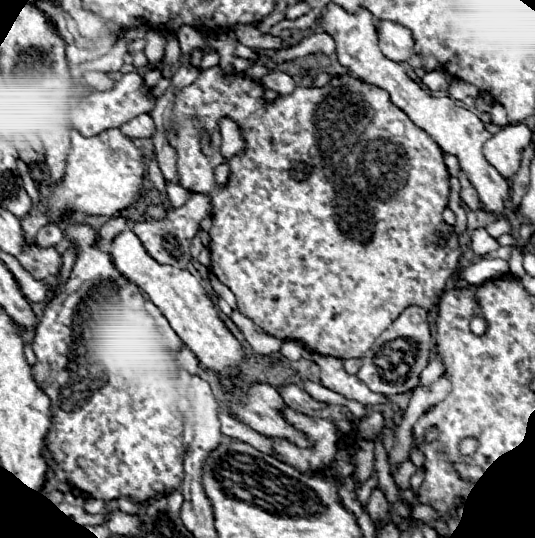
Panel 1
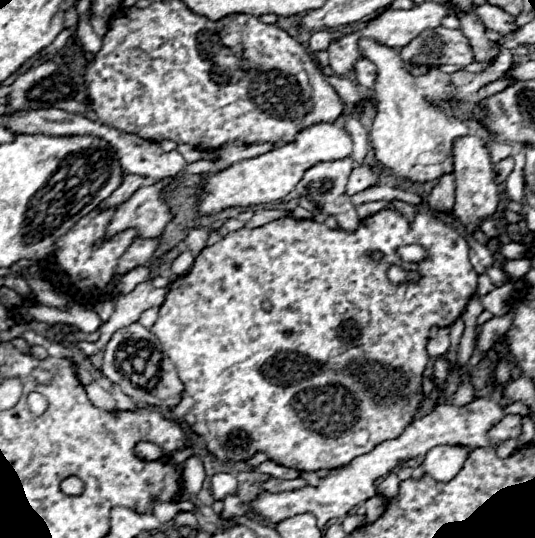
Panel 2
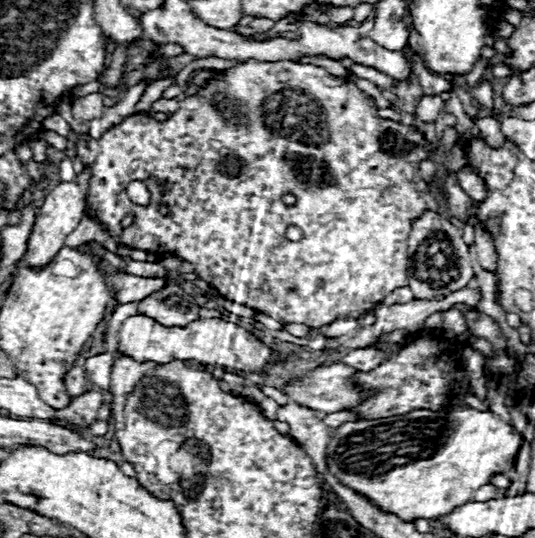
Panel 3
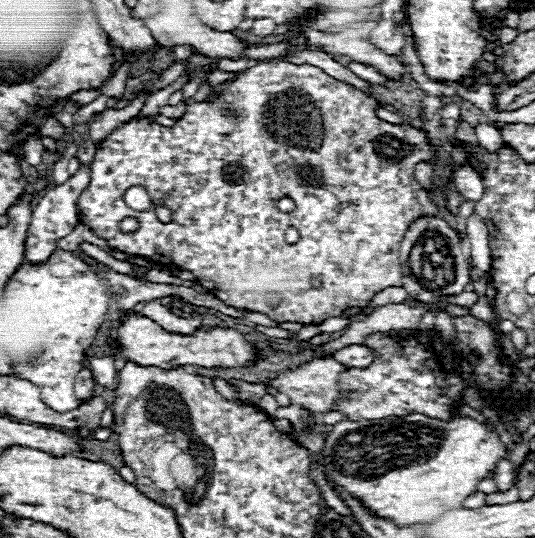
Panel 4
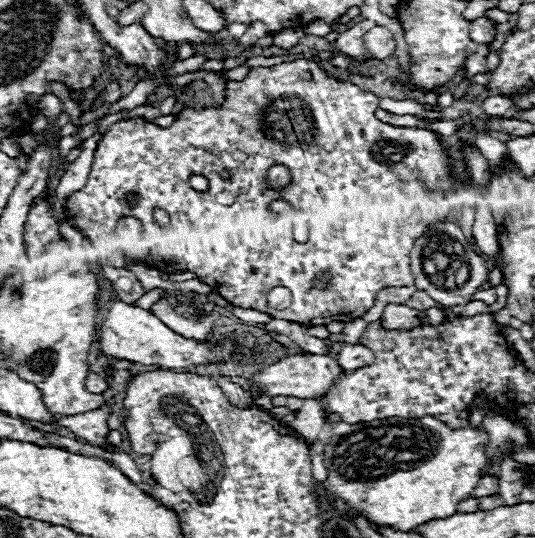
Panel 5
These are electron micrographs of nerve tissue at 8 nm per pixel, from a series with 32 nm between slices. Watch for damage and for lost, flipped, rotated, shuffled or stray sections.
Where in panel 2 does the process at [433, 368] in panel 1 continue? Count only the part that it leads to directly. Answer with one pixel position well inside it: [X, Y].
[123, 402]

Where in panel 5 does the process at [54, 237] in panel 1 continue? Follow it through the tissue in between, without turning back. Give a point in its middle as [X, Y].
[95, 384]

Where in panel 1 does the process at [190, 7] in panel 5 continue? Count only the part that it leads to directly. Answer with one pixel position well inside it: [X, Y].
[396, 42]

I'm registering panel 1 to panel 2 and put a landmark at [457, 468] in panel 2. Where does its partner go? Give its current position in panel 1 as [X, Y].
[395, 25]

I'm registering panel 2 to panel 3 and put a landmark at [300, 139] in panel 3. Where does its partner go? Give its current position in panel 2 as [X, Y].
[312, 391]

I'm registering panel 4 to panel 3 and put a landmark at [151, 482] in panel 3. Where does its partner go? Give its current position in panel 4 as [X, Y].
[151, 487]

